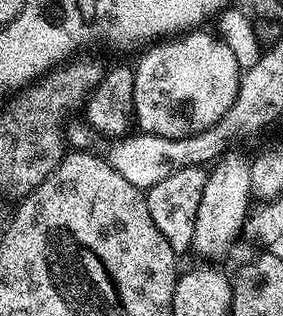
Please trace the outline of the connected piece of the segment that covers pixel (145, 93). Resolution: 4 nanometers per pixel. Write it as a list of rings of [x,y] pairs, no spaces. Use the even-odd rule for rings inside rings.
[[[193,30],[157,42],[134,64],[134,110],[139,131],[158,134],[162,138],[186,138],[214,126],[214,122],[218,122],[218,118],[222,118],[222,114],[234,106],[242,75],[238,58],[234,58],[234,50],[230,50],[230,46],[226,46],[219,35],[212,33],[211,36],[204,31]]]

